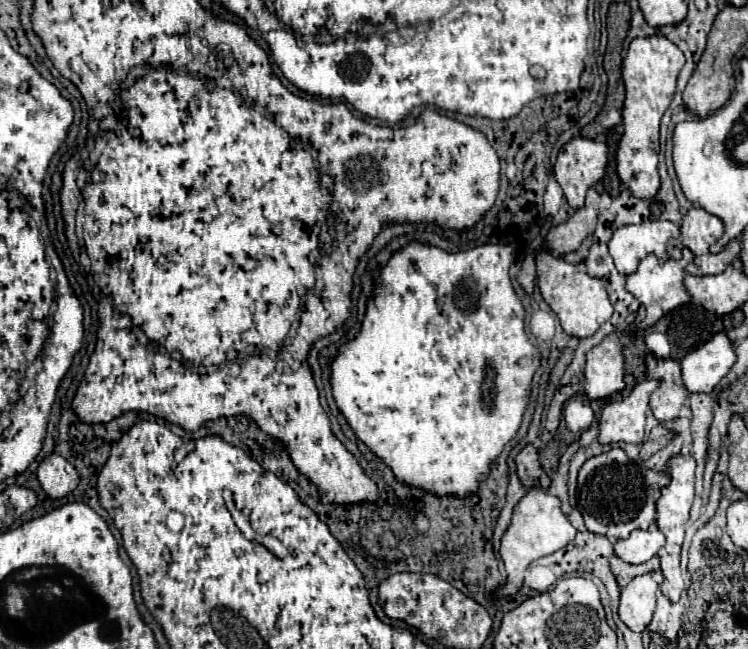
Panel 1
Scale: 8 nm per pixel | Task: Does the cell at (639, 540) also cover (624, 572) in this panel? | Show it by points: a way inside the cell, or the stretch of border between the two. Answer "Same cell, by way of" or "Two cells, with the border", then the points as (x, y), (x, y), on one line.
Two cells, with the border (614, 554), (619, 559), (633, 565), (646, 563), (654, 556), (658, 556)

